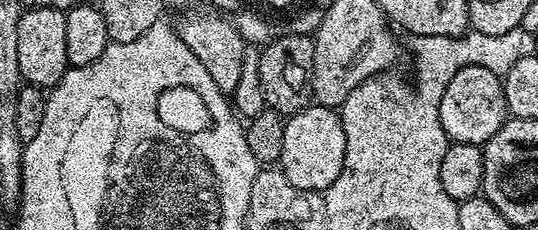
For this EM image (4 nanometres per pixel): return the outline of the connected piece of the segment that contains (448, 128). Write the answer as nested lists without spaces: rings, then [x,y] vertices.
[[[466,66],[450,78],[450,86],[442,94],[440,125],[449,141],[458,144],[483,144],[509,119],[508,103],[504,97],[504,82],[482,66]]]

